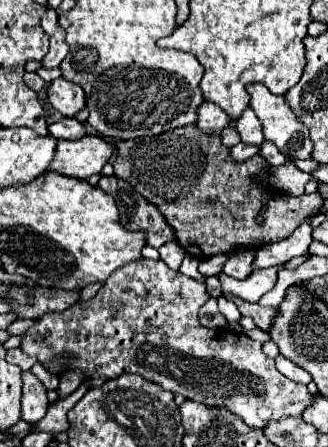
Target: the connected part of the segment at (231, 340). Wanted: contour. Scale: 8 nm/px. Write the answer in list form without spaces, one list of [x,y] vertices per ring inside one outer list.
[[[134,260],[130,264],[126,264],[124,268],[118,268],[114,272],[114,276],[110,276],[110,280],[106,280],[106,284],[102,286],[102,290],[92,298],[92,300],[86,300],[86,302],[78,302],[74,304],[72,308],[68,308],[66,312],[56,312],[56,314],[46,314],[42,318],[38,318],[36,326],[32,330],[28,330],[22,338],[22,350],[28,354],[28,356],[34,356],[38,358],[38,362],[50,362],[52,356],[56,354],[64,354],[64,356],[70,356],[74,354],[74,360],[68,360],[70,362],[70,368],[80,368],[86,372],[86,378],[118,378],[122,374],[140,374],[142,378],[150,380],[150,382],[156,382],[160,384],[162,388],[174,392],[174,394],[182,394],[194,402],[200,402],[200,404],[206,404],[206,406],[224,406],[228,408],[230,412],[234,412],[236,416],[240,416],[250,428],[264,428],[270,420],[278,420],[278,418],[284,418],[284,416],[300,416],[310,404],[312,404],[312,394],[306,386],[302,384],[296,384],[292,380],[288,380],[286,376],[282,376],[276,366],[274,366],[274,360],[268,358],[264,352],[262,352],[262,344],[244,336],[244,334],[238,334],[238,332],[230,332],[230,330],[210,330],[210,328],[204,328],[200,322],[198,322],[198,310],[200,306],[208,300],[208,292],[206,292],[206,286],[204,282],[196,282],[188,276],[184,276],[182,272],[176,272],[172,268],[168,268],[162,260]]]

